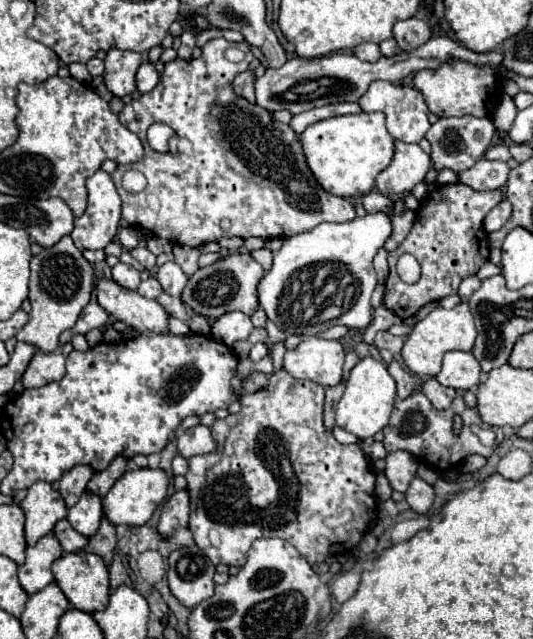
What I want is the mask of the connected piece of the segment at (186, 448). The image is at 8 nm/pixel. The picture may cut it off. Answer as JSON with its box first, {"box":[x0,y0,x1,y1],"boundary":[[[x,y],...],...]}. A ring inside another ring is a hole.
{"box":[178,426,216,458],"boundary":[[[192,426],[188,428],[182,436],[178,436],[178,452],[184,458],[192,458],[196,454],[206,454],[206,452],[216,452],[216,442],[212,440],[210,428],[208,426]]]}

